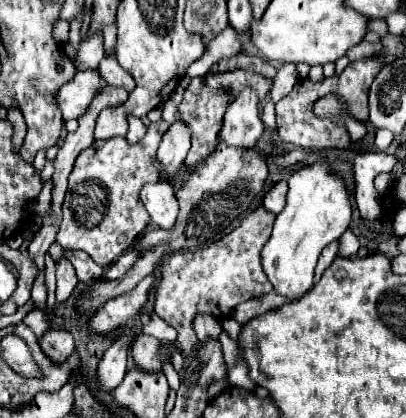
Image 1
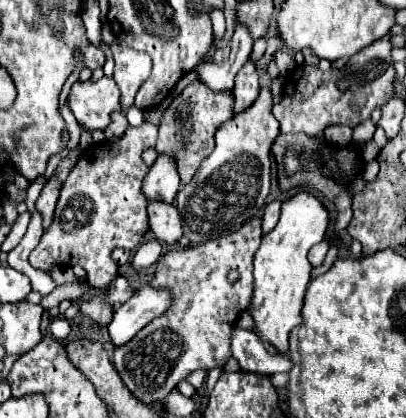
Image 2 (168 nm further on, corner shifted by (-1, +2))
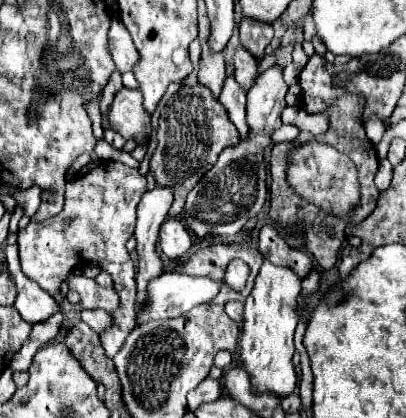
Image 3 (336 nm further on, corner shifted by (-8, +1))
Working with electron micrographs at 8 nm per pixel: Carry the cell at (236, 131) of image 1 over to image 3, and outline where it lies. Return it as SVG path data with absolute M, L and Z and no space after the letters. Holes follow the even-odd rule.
M238 46L234 54L234 78L246 90L252 88L256 78L256 58L244 46Z

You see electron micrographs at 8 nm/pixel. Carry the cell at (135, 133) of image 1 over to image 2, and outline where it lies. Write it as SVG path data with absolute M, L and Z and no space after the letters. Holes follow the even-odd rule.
M113 41L111 51L115 57L113 79L121 89L121 113L127 115L129 107L133 105L133 97L135 97L137 89L149 77L151 59L149 59L149 55L139 53L121 41Z

